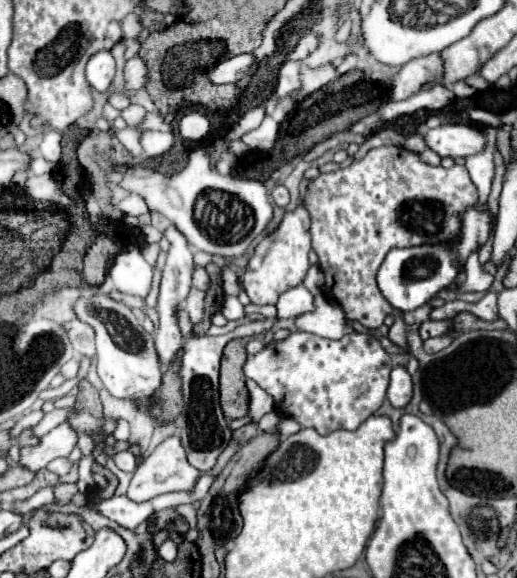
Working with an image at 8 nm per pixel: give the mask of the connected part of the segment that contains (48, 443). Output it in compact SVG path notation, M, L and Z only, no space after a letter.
M64 422L58 428L54 428L52 432L48 432L46 436L42 436L38 444L22 448L20 460L16 464L30 472L38 472L38 470L46 468L50 460L68 456L72 452L72 448L76 446L76 442L78 442L76 432Z

